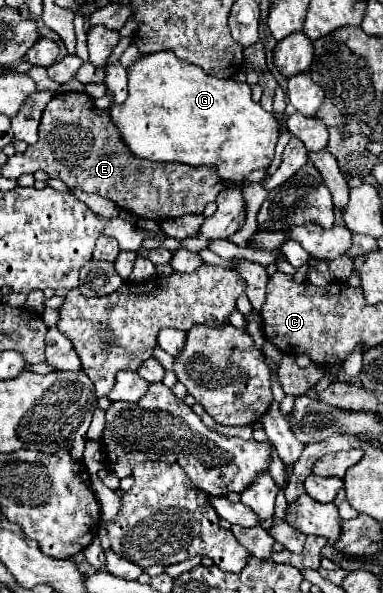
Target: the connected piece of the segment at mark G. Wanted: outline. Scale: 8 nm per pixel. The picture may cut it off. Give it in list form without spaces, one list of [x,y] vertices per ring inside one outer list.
[[[160,51],[152,55],[142,55],[136,63],[128,67],[128,99],[122,105],[112,103],[108,107],[112,123],[116,123],[120,137],[128,149],[148,161],[176,161],[186,165],[216,165],[220,177],[230,183],[240,183],[250,171],[266,169],[274,157],[278,141],[278,123],[266,113],[260,103],[252,101],[252,91],[248,83],[238,83],[234,79],[214,79],[200,67],[178,59],[172,51]]]

